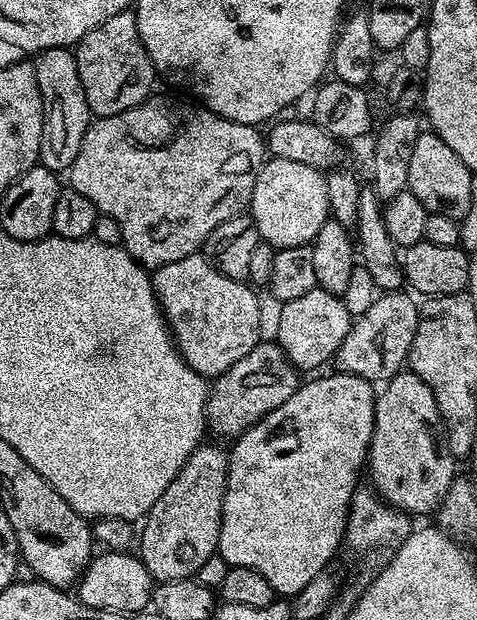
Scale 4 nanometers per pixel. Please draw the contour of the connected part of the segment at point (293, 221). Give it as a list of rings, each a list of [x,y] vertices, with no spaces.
[[[272,157],[264,161],[259,169],[257,184],[253,188],[253,196],[249,203],[250,217],[255,219],[259,237],[272,248],[284,246],[306,246],[314,242],[317,232],[329,220],[329,197],[326,196],[326,177],[314,170],[309,164],[297,164],[297,160],[281,160]]]

